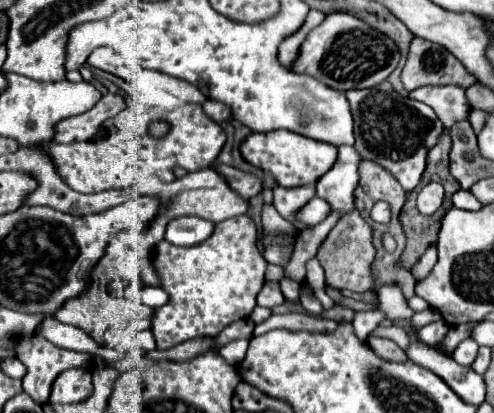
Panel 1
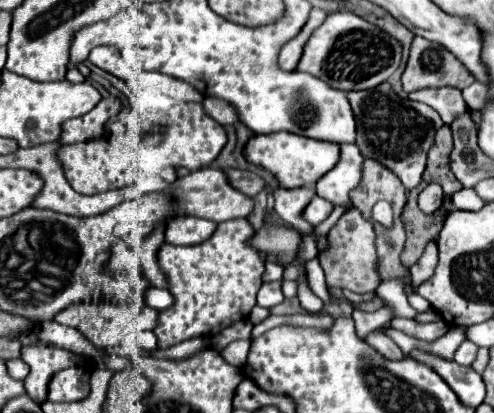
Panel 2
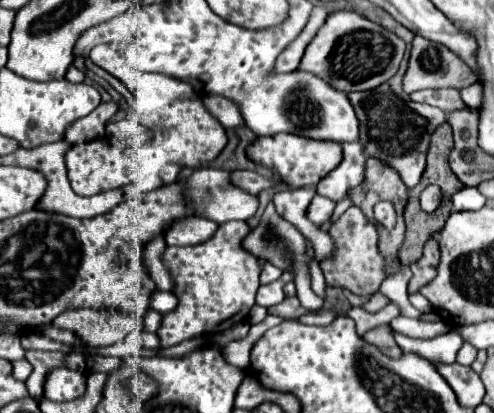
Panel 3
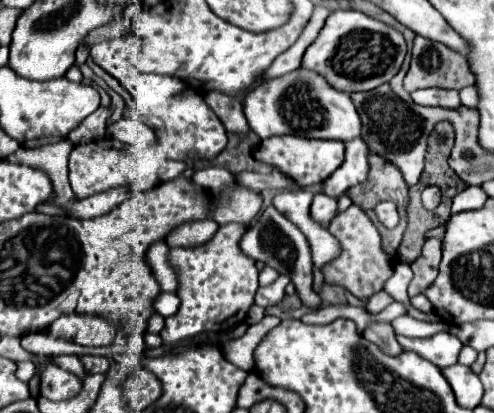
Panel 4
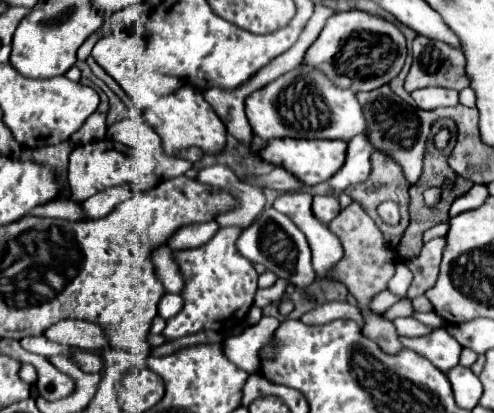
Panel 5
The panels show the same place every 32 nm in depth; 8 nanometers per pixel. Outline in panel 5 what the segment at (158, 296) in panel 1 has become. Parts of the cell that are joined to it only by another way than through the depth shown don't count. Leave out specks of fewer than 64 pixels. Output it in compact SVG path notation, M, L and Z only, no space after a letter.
M164 294L162 296L162 300L160 300L160 304L158 304L158 314L164 318L164 320L168 320L168 318L172 318L172 316L176 316L180 310L182 310L182 304L184 300L180 298L180 296L176 296L176 294Z

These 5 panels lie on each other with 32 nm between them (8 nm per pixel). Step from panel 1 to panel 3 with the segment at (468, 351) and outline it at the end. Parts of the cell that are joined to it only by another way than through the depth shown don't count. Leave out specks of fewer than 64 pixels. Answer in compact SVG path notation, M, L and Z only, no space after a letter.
M464 342L464 344L462 344L462 348L460 348L460 352L458 352L456 362L464 364L464 366L470 366L470 364L476 360L476 352L478 352L478 350L474 350L468 342Z

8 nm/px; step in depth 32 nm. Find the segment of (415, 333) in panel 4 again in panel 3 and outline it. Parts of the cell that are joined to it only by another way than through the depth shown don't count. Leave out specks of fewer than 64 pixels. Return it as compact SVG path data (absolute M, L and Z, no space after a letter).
M398 316L390 322L390 326L394 328L394 332L400 332L404 336L412 338L434 338L438 334L444 334L450 330L450 326L442 320L436 322L426 322L426 320L419 320L408 318L405 316Z

